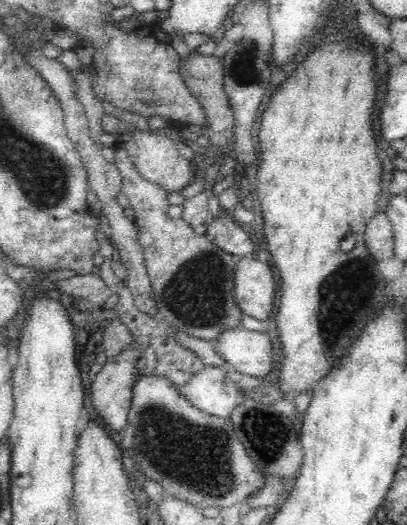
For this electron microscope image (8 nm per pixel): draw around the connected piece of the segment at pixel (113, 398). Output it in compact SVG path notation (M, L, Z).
M135 341L131 342L131 346L119 354L117 358L111 358L106 362L103 369L94 376L93 384L91 384L91 400L93 400L93 408L97 412L97 416L102 418L104 428L112 434L115 439L118 439L124 428L127 427L128 412L131 404L131 388L135 384L135 379L139 375L136 372L136 365L140 356L138 344Z

